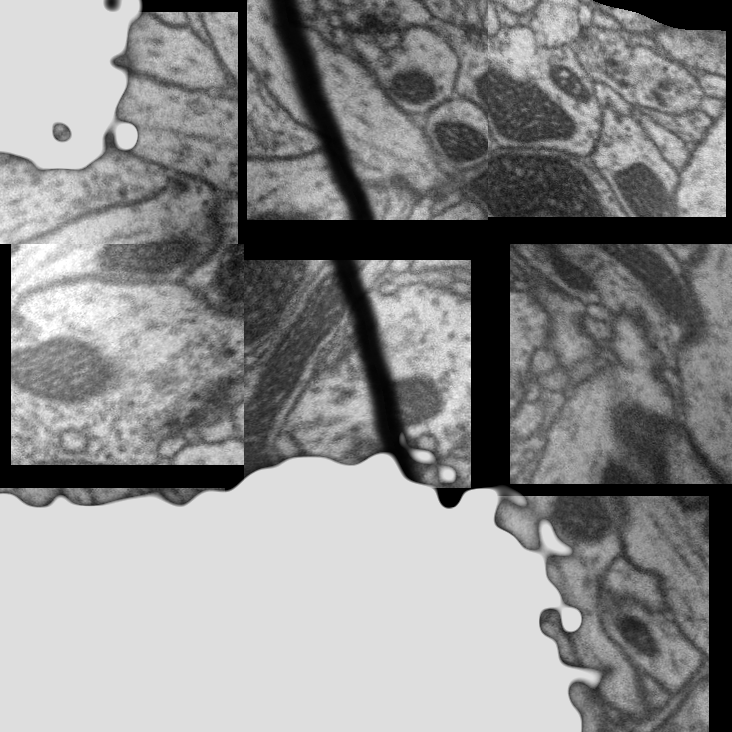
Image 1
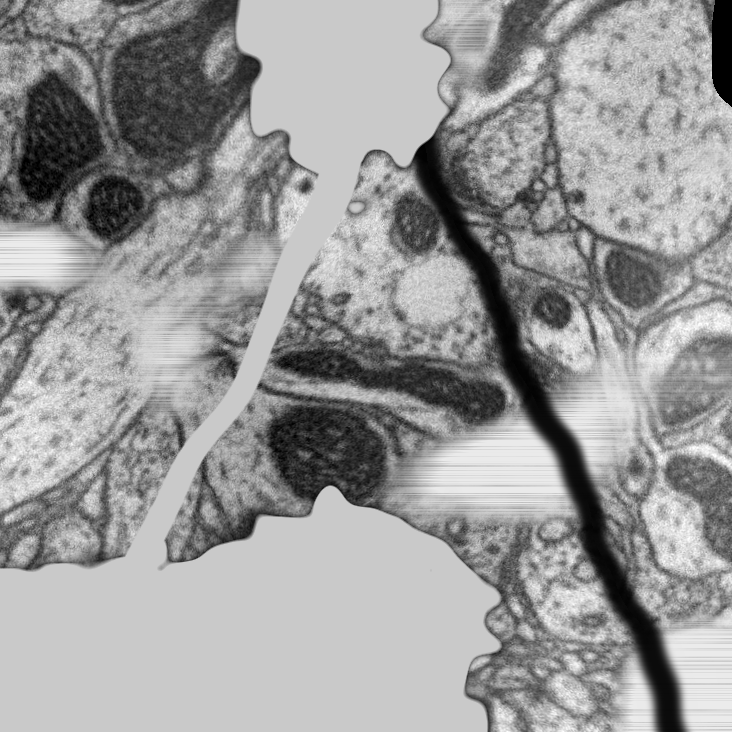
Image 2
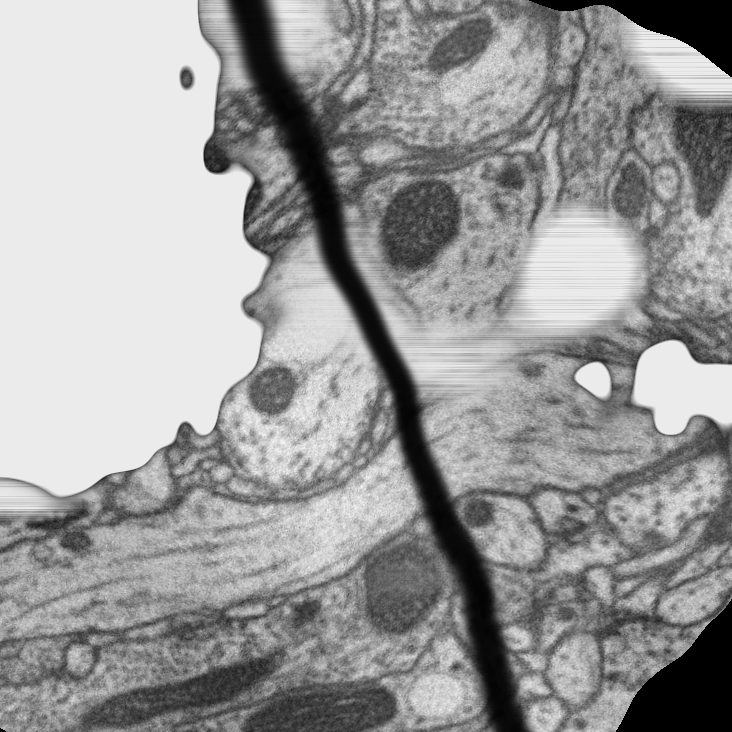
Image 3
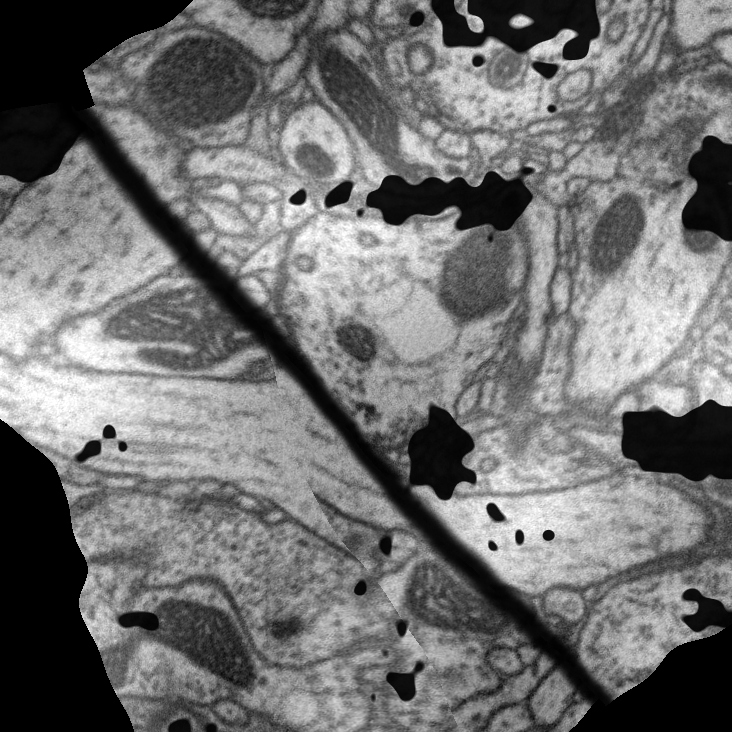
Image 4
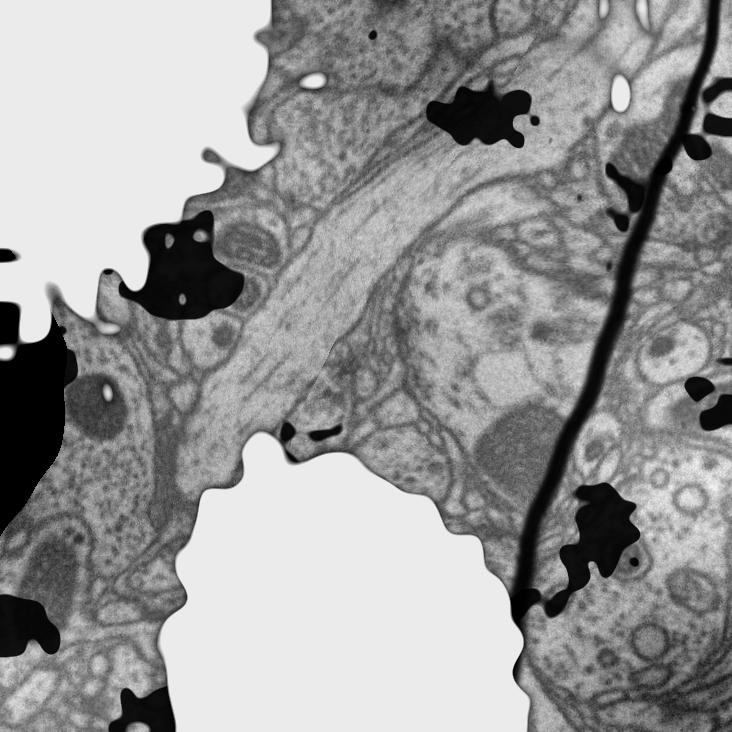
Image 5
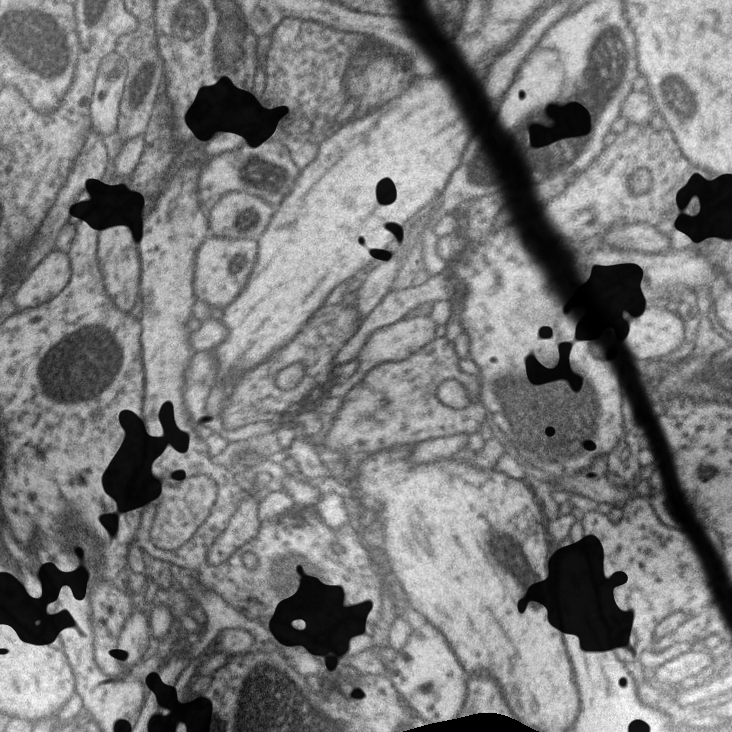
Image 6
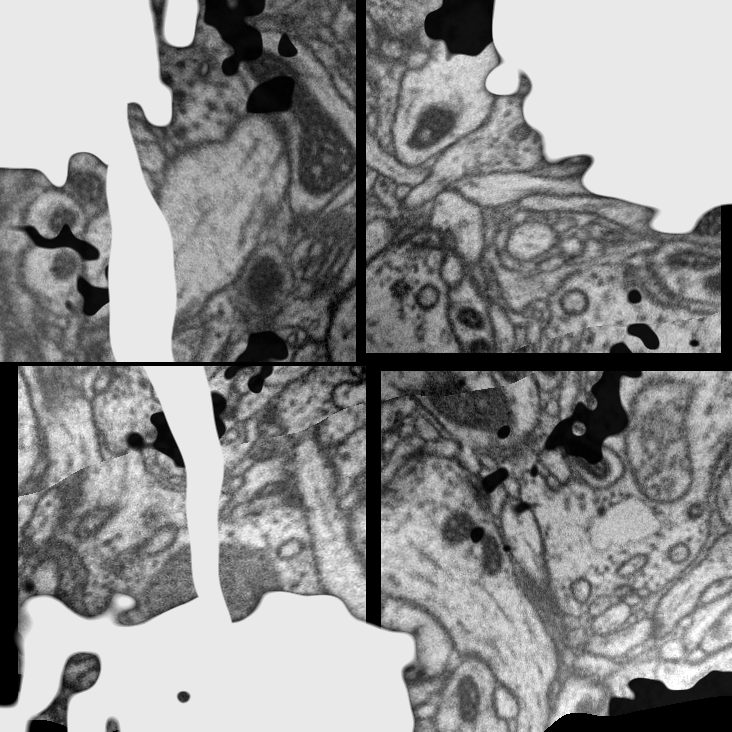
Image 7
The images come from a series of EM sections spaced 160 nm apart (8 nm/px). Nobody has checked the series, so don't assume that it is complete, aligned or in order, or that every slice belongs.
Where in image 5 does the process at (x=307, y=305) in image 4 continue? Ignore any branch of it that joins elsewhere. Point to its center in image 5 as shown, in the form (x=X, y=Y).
(x=520, y=391)

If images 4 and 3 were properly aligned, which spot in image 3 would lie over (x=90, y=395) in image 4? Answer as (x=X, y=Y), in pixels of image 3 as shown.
(x=42, y=567)

